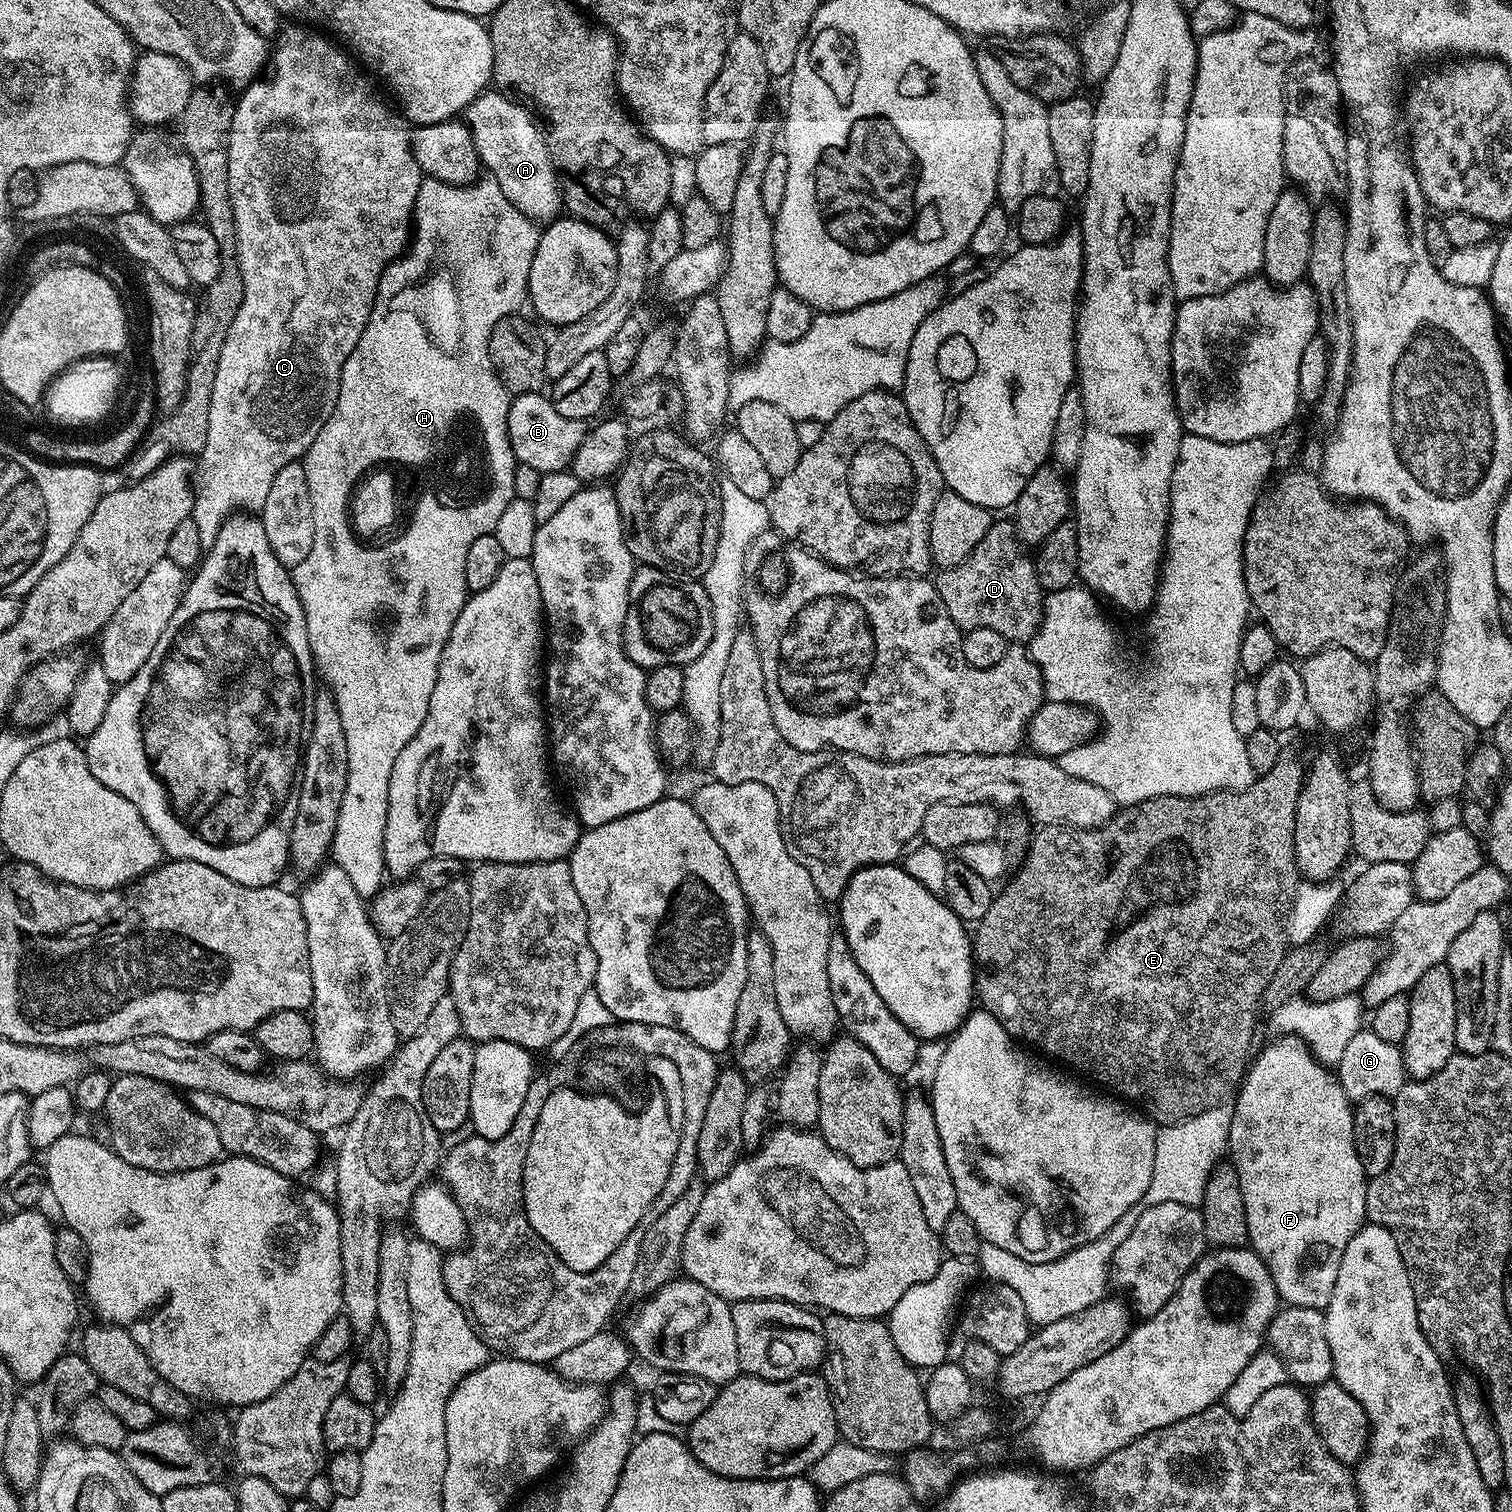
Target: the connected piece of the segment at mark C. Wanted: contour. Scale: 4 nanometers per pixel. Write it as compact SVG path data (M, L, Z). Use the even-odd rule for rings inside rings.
M285 27L283 29L282 35L279 37L279 40L281 39L280 45L278 45L277 48L275 45L274 51L271 53L270 72L272 68L272 77L270 77L269 80L264 80L265 78L257 79L255 82L247 85L247 87L239 93L238 99L235 101L236 109L234 110L234 118L232 119L232 125L230 126L230 138L228 139L230 198L232 199L232 205L234 206L234 222L236 223L236 229L238 230L238 256L240 257L240 269L242 270L242 286L244 287L244 293L242 294L242 306L238 306L238 314L234 314L234 326L230 326L230 330L226 334L226 342L222 346L222 354L218 358L218 374L214 374L214 394L212 395L212 401L210 402L210 430L206 434L206 446L198 454L198 483L194 488L194 499L192 501L192 514L190 518L194 522L194 526L198 526L198 534L201 535L202 546L206 550L214 546L214 542L222 530L222 526L226 523L229 516L235 516L237 514L256 514L259 513L260 509L266 506L266 494L270 494L270 485L274 482L274 477L278 474L278 470L282 470L282 466L286 466L287 464L297 463L297 461L303 457L304 453L308 451L308 447L312 445L314 438L318 438L322 426L326 426L326 422L330 418L330 414L338 402L340 379L342 378L342 366L346 366L346 358L350 358L354 346L358 346L358 338L362 338L362 330L366 330L366 322L370 318L372 307L376 305L376 297L380 295L380 279L382 278L382 274L388 269L390 264L405 255L406 249L410 244L410 237L414 232L414 213L416 210L416 199L418 198L422 173L418 166L418 162L412 153L412 132L410 131L409 121L405 119L399 111L396 111L397 113L391 112L391 110L384 105L384 100L378 93L376 93L375 86L367 80L369 77L357 67L354 63L353 57L349 55L339 43L333 42L327 35L324 35L325 37L315 36L314 33L307 32L307 30L312 31L307 27L292 27L296 28Z

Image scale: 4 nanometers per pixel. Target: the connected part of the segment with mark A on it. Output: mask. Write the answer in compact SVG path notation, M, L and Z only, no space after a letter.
M492 91L481 92L479 98L462 113L463 119L472 132L472 141L476 147L479 163L483 167L484 164L488 167L487 175L498 182L502 194L506 194L506 198L510 198L510 202L514 202L514 206L519 212L537 222L551 222L561 215L562 197L558 173L548 153L548 144L544 141L541 125L537 123L533 113L523 103L520 105L515 104L512 100L507 100L504 97L507 95L503 91Z

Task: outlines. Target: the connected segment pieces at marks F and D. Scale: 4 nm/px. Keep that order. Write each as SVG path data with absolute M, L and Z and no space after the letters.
M1291 1034L1281 1035L1280 1040L1276 1040L1273 1044L1268 1044L1260 1053L1255 1053L1254 1059L1251 1061L1250 1067L1245 1071L1244 1078L1240 1082L1240 1087L1235 1093L1234 1101L1231 1105L1232 1121L1230 1122L1230 1138L1228 1139L1227 1155L1230 1157L1230 1162L1236 1168L1238 1174L1238 1182L1242 1186L1242 1202L1246 1206L1246 1230L1248 1231L1248 1244L1252 1251L1258 1254L1258 1258L1262 1260L1266 1266L1266 1270L1270 1272L1270 1278L1276 1287L1276 1293L1280 1295L1281 1301L1285 1305L1293 1308L1319 1308L1321 1310L1328 1307L1330 1302L1330 1294L1334 1294L1334 1282L1338 1282L1338 1266L1342 1266L1342 1254L1346 1250L1346 1246L1350 1242L1350 1238L1354 1238L1354 1234L1358 1234L1358 1230L1364 1227L1368 1211L1366 1210L1366 1190L1368 1189L1369 1177L1365 1176L1362 1170L1362 1162L1358 1162L1358 1150L1354 1150L1354 1118L1352 1117L1354 1111L1353 1101L1348 1099L1348 1095L1342 1090L1339 1079L1329 1069L1325 1068L1323 1064L1319 1064L1315 1058L1312 1057L1312 1050L1300 1040L1297 1036Z
M997 519L986 530L986 538L970 550L970 554L958 566L943 569L939 573L940 577L935 577L934 583L938 594L944 603L944 615L952 620L964 632L985 628L994 630L1002 634L1010 642L1028 642L1036 635L1040 629L1040 623L1044 617L1044 598L1045 591L1038 582L1036 565L1033 557L1026 553L1025 545L1021 544L1016 533L1015 523L1011 519Z

